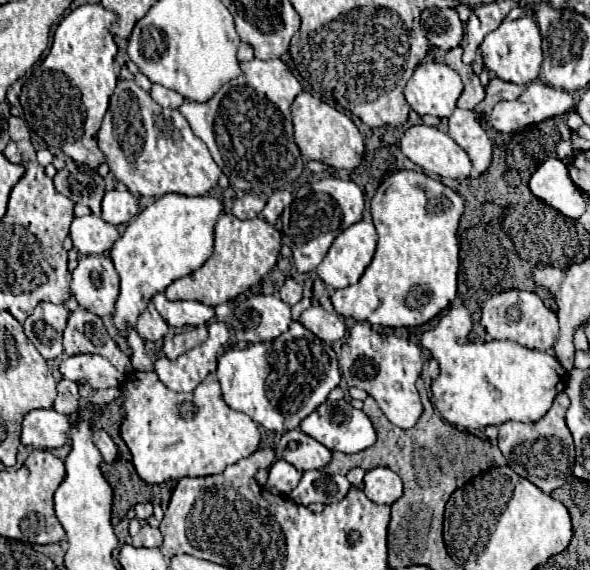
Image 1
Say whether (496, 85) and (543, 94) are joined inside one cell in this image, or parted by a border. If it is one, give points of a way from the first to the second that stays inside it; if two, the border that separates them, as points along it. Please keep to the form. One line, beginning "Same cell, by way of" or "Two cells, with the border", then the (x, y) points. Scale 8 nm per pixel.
Two cells, with the border (488, 118), (491, 116), (496, 103), (518, 99), (524, 92), (525, 86)

